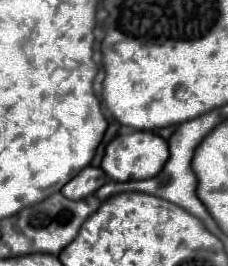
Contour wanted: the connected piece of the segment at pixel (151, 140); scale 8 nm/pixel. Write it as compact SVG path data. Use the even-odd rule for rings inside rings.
M136 130L132 134L120 134L116 136L108 146L106 154L102 158L102 170L116 182L128 182L128 180L144 180L144 178L154 178L162 166L168 160L168 142L160 138L156 132L142 132Z

